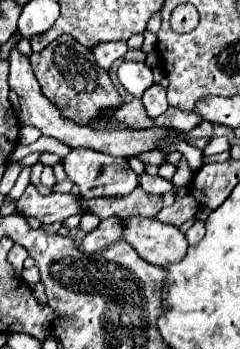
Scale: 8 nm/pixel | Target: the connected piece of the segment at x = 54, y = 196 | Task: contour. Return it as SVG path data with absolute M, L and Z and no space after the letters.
M28 185L16 201L16 211L26 219L36 217L42 223L62 223L66 217L80 213L80 203L72 193L50 193L42 197L34 185Z

